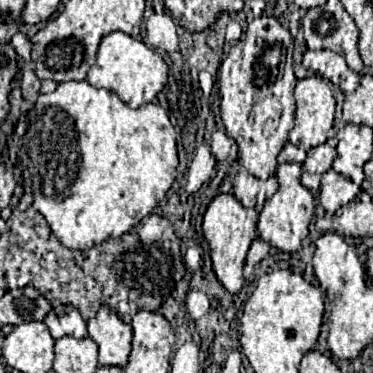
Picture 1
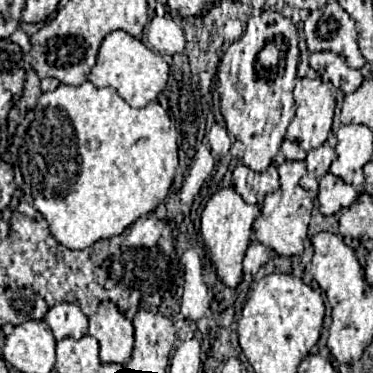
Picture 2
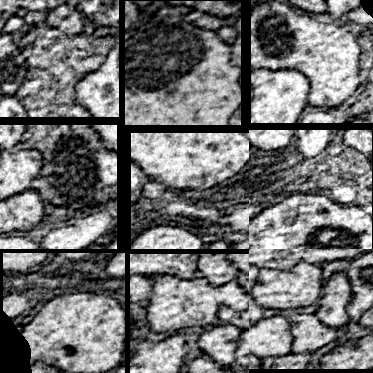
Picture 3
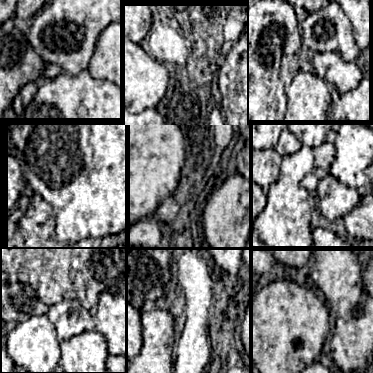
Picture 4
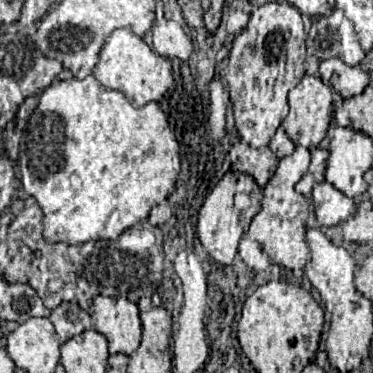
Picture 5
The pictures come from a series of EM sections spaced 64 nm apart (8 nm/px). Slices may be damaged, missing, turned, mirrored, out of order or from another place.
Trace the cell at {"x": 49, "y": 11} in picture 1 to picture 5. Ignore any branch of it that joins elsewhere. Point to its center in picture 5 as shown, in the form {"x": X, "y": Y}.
{"x": 37, "y": 2}

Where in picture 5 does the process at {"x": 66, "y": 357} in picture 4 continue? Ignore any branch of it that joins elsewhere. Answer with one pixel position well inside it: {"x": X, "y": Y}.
{"x": 84, "y": 358}

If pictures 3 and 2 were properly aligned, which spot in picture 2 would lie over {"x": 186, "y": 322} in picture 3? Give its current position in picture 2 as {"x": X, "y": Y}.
{"x": 302, "y": 223}

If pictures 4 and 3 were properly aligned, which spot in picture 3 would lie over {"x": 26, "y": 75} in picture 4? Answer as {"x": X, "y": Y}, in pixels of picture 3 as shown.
{"x": 220, "y": 15}

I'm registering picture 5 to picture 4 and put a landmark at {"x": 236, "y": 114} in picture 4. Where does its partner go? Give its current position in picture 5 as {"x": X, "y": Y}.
{"x": 238, "y": 108}

